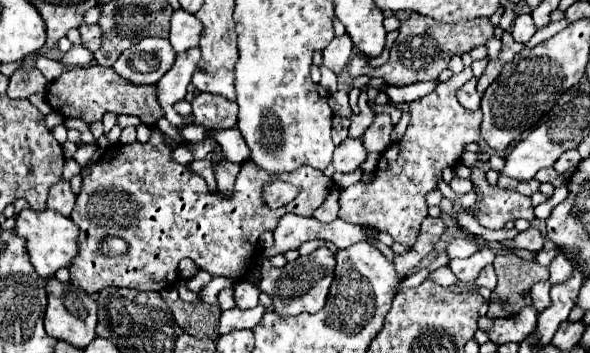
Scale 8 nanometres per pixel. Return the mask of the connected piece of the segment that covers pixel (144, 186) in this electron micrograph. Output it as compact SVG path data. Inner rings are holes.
M153 130L151 140L147 144L127 144L127 146L113 146L105 152L105 156L91 168L91 174L83 180L81 194L77 196L75 208L73 208L73 222L79 228L79 254L71 262L71 282L81 288L87 294L97 294L103 288L109 286L127 286L135 290L155 290L161 292L169 284L177 282L177 266L179 260L191 258L201 270L209 272L211 276L241 276L249 268L253 268L253 258L257 254L257 240L263 232L275 230L277 218L281 218L287 212L293 212L297 216L313 216L313 212L325 202L327 194L331 192L331 178L327 178L321 170L313 170L309 166L303 166L301 170L295 170L293 174L283 174L281 180L287 180L289 184L299 188L299 194L295 200L291 200L287 206L281 206L277 210L269 208L263 200L263 186L269 184L269 174L263 170L257 170L253 162L245 162L241 166L241 172L235 182L235 192L231 198L225 198L223 194L211 194L205 180L193 172L189 172L185 166L177 164L171 158L171 146L163 142L161 132ZM101 234L117 234L129 242L129 252L121 258L105 258L101 250L97 250L97 238Z

